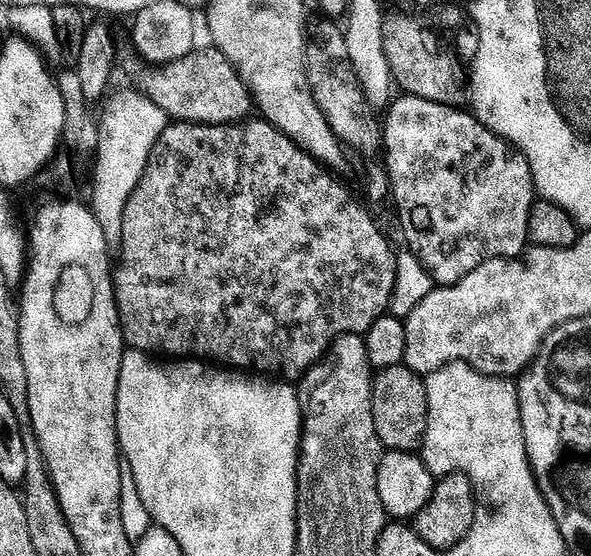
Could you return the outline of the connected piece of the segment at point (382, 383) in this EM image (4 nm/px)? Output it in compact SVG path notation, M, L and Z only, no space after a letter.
M406 364L390 366L378 372L374 385L374 424L386 450L412 452L423 442L428 427L428 395L426 380Z

